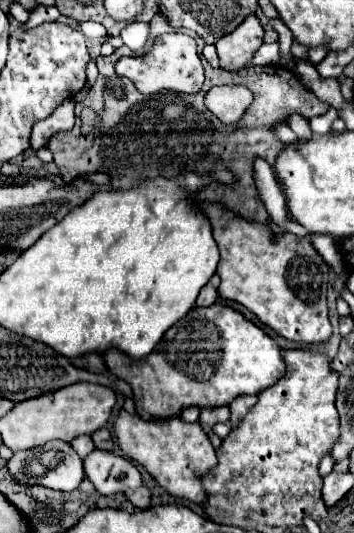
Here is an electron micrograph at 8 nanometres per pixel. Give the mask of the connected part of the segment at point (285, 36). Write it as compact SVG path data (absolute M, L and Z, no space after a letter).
M272 18L270 20L272 22L272 26L274 26L274 30L278 32L278 36L280 36L280 56L282 56L282 64L286 64L288 60L292 60L292 54L290 54L290 44L292 44L292 32L284 26L284 22L282 20L278 20L278 18Z

